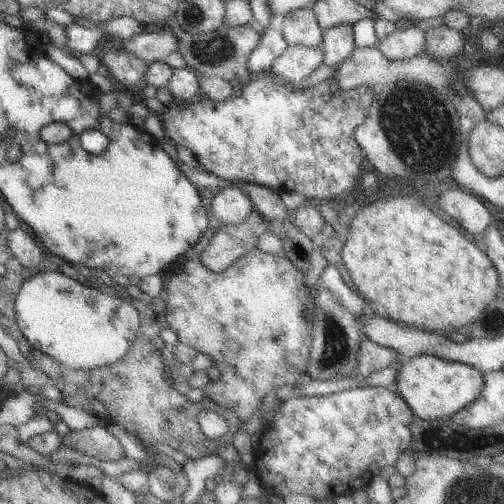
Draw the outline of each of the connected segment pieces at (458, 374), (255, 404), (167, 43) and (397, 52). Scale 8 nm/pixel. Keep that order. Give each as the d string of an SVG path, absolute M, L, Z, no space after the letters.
M431 355L405 359L396 380L397 394L415 417L426 421L451 418L460 413L481 396L484 384L484 374L478 368Z
M254 249L220 274L207 270L200 256L195 254L178 266L168 282L165 316L170 327L178 335L180 343L210 356L220 370L218 380L209 381L203 388L205 399L234 410L242 424L253 425L260 416L258 409L262 406L262 400L270 392L277 391L285 384L295 387L307 378L317 286L308 290L304 284L304 274L302 270L296 270L285 253L272 256Z
M168 25L166 30L156 32L156 34L143 33L121 41L122 50L126 50L128 54L134 54L147 64L161 61L174 69L188 67L184 56L178 50L178 44L180 44L178 36L174 36L174 32Z
M419 27L398 29L386 38L380 39L377 47L387 60L396 62L408 60L424 53L425 32Z

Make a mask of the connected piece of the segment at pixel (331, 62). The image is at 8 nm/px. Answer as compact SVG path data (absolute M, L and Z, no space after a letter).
M340 24L324 31L321 46L323 48L323 65L340 67L355 48L353 26Z

